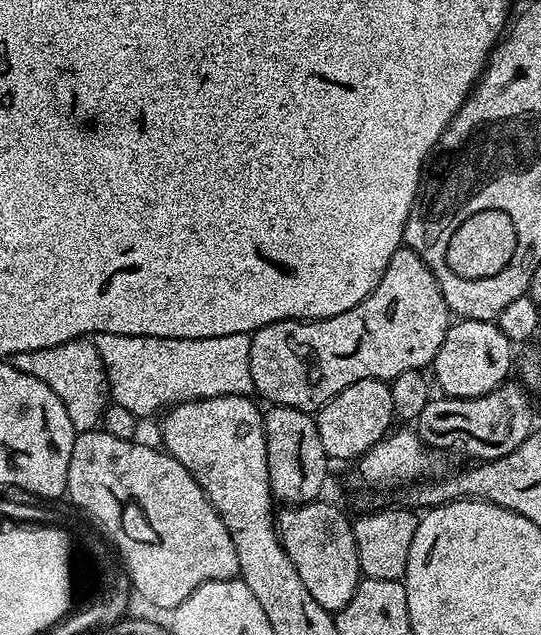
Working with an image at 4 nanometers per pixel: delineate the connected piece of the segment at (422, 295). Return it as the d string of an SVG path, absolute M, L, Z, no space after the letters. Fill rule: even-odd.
M400 246L389 258L389 266L377 282L377 286L353 310L337 314L328 320L282 320L269 326L261 326L250 333L249 370L253 378L253 389L260 392L272 405L295 407L310 414L318 413L341 390L362 380L386 380L397 378L397 374L417 372L434 361L441 342L449 327L447 303L435 282L435 276L412 248Z

